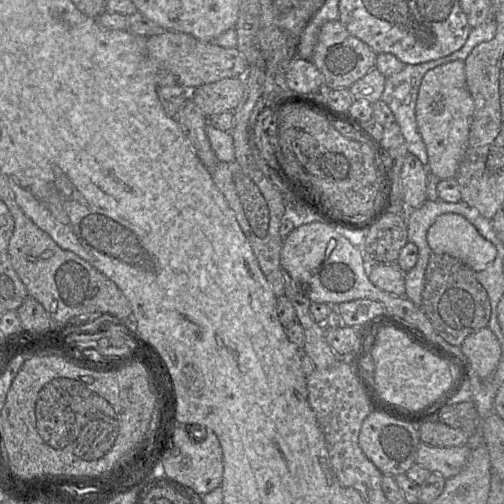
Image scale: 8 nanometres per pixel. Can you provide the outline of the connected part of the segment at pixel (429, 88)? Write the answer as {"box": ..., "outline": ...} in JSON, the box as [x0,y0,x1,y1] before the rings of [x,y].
{"box":[416,61,475,180],"outline":[[[450,61],[425,73],[416,101],[416,122],[426,146],[428,171],[440,180],[456,176],[466,151],[474,110],[475,103],[467,88],[464,61]]]}

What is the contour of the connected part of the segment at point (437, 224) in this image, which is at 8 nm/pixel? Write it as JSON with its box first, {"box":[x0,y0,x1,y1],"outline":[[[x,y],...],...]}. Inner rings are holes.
{"box":[427,214,497,272],"outline":[[[460,214],[440,215],[428,229],[427,242],[433,253],[460,259],[475,272],[486,269],[497,255],[494,244]]]}

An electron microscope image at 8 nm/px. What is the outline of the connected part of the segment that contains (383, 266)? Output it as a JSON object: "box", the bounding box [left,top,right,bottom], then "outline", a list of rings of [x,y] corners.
{"box":[367,259,405,296],"outline":[[[367,259],[367,276],[380,290],[395,296],[405,296],[405,277],[397,263],[379,263]]]}

